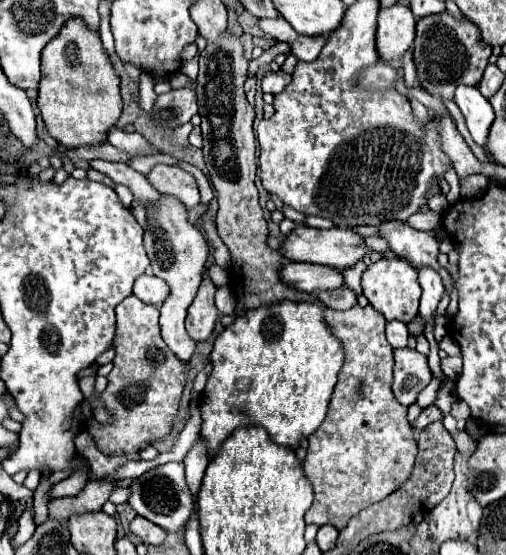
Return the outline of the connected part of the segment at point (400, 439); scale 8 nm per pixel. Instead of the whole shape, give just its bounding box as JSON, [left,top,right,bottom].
[303,306,417,530]

